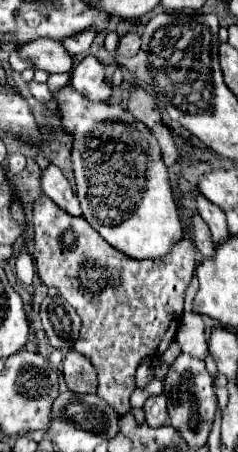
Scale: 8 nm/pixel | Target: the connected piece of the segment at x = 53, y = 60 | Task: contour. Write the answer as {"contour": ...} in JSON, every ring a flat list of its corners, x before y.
{"contour":[[35,39,31,43,17,47,19,57,33,63,33,69,41,69,47,73,69,71,73,57,61,47,55,39]]}

